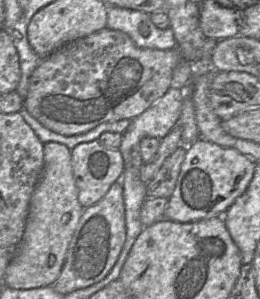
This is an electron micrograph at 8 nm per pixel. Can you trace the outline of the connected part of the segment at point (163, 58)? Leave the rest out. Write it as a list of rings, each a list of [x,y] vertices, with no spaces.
[[[106,27],[72,41],[42,59],[30,77],[25,108],[44,127],[65,136],[84,134],[106,122],[133,120],[167,93],[174,69],[183,59],[193,65],[211,62],[217,41],[207,37],[202,48],[194,48],[190,43],[177,44],[170,50],[140,48],[124,32]]]

